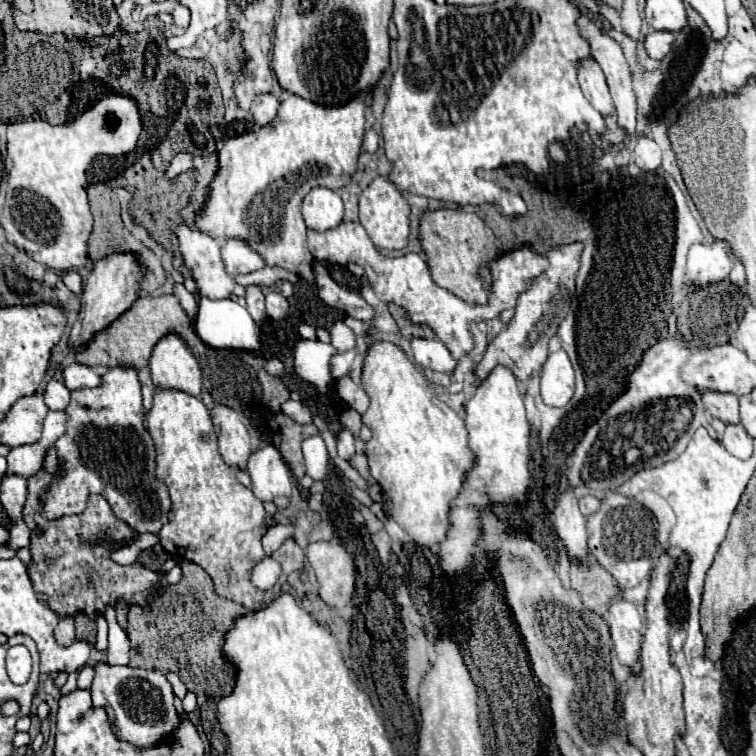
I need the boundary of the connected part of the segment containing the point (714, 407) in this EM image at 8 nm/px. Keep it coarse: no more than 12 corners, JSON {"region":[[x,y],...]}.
{"region":[[704,393],[702,403],[726,425],[740,423],[732,393]]}

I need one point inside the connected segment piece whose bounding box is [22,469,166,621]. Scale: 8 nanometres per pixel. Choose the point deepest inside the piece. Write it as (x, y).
(82, 578)

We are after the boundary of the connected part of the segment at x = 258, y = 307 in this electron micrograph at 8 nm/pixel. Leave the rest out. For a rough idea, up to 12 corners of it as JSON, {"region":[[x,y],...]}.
{"region":[[248,285],[244,299],[254,321],[266,317],[264,293]]}

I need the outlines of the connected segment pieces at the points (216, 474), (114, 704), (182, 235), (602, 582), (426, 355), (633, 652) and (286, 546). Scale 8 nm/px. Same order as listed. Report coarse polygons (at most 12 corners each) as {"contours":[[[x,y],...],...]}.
{"contours":[[[154,391],[146,427],[172,511],[162,547],[260,611],[276,525],[218,453],[208,409]],[[98,663],[112,733],[158,747],[180,725],[162,671]],[[186,223],[174,233],[198,295],[230,297],[220,243]],[[596,561],[570,565],[584,607],[604,615],[618,585]],[[412,339],[420,367],[452,375],[456,361],[438,339]],[[630,601],[608,609],[620,663],[638,673],[642,609]],[[290,537],[272,557],[282,563],[278,585],[304,571],[304,549]]]}

